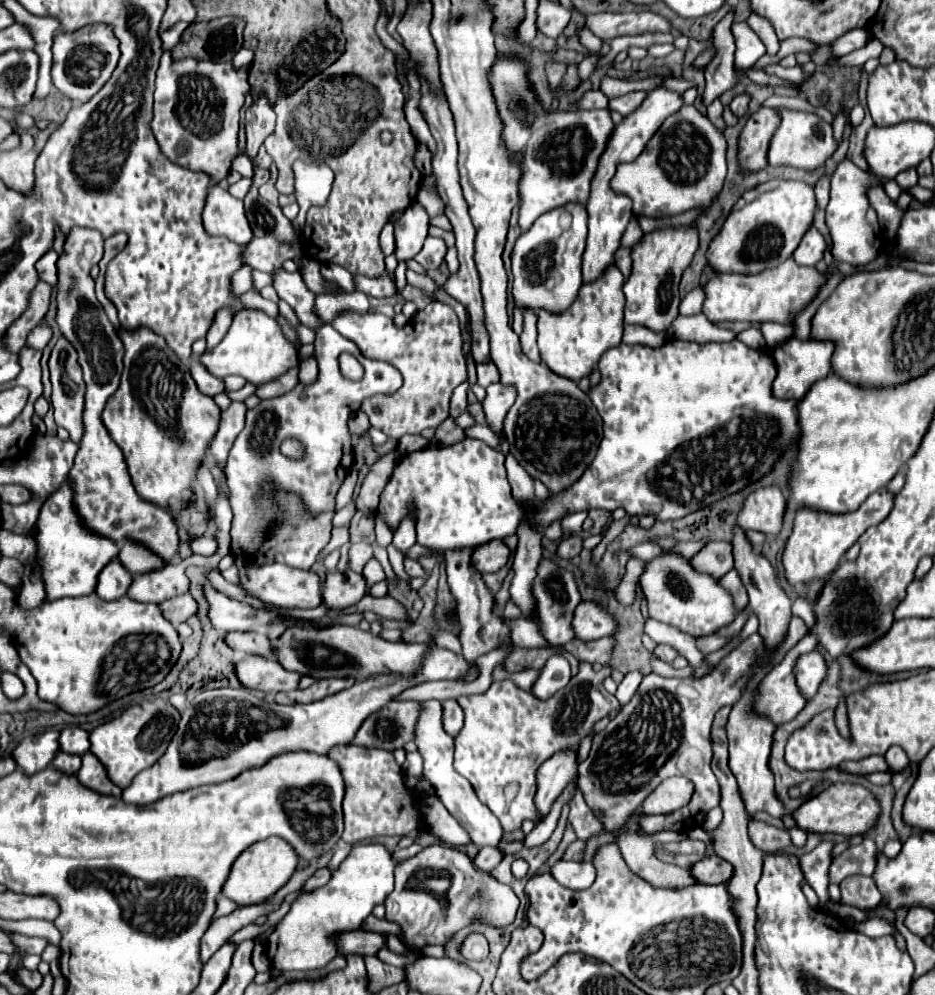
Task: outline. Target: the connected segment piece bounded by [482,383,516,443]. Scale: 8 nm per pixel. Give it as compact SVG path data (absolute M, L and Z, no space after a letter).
M494 383L486 389L486 399L482 403L484 407L484 417L486 423L490 425L490 429L500 437L500 443L504 441L504 433L502 433L502 423L504 423L504 415L508 411L508 407L514 403L514 389Z

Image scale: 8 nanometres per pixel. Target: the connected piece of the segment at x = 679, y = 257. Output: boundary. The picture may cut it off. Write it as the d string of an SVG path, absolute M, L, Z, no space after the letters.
M694 227L682 229L658 229L642 237L642 243L634 245L634 265L632 275L624 281L624 295L626 295L626 323L628 325L642 325L652 331L668 331L672 321L680 315L678 305L678 283L682 271L690 265L694 251L698 249L698 235Z

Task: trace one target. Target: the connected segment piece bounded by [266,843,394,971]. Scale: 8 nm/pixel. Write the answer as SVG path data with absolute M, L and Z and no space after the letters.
M356 845L346 861L332 873L332 879L310 893L302 893L290 911L276 923L266 941L266 955L278 971L314 971L324 969L336 955L334 937L344 931L356 931L372 913L374 905L394 889L394 863L384 845Z

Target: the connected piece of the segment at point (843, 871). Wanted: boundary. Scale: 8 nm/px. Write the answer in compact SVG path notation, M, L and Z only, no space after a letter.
M864 839L856 847L848 847L842 855L838 855L829 867L830 883L840 883L848 875L872 875L876 865L878 847L872 839Z

